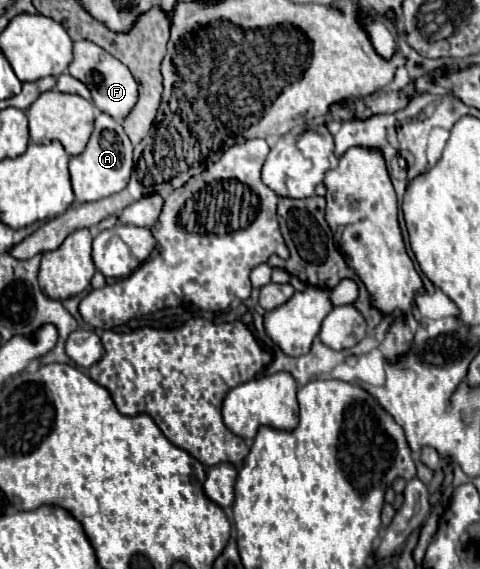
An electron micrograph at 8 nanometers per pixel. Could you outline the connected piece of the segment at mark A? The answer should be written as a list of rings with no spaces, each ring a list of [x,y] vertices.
[[[99,112],[95,120],[95,130],[91,134],[87,148],[79,156],[71,156],[69,160],[69,174],[71,174],[71,186],[73,186],[75,200],[95,202],[115,192],[121,192],[127,186],[129,176],[133,172],[131,154],[133,154],[133,144],[123,132],[123,126],[117,120],[109,118],[107,114]]]

